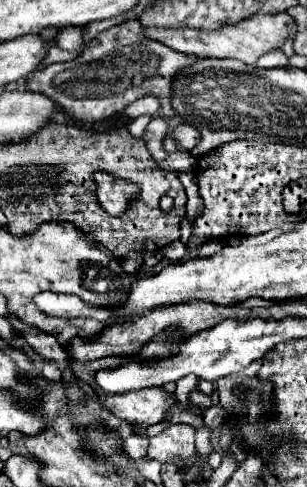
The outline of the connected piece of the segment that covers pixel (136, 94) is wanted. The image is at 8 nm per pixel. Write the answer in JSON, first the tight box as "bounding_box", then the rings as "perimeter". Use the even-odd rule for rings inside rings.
{"bounding_box":[26,19,196,123],"perimeter":[[[134,19],[98,33],[86,45],[80,57],[36,71],[34,77],[26,81],[26,87],[32,93],[44,93],[46,97],[52,97],[56,105],[68,109],[72,117],[80,117],[80,121],[86,123],[104,121],[104,117],[120,113],[128,103],[144,95],[154,95],[160,101],[160,115],[168,119],[174,115],[170,105],[170,81],[178,71],[194,61],[196,57],[192,55],[172,51],[162,43],[144,37],[144,27],[140,27]]]}

